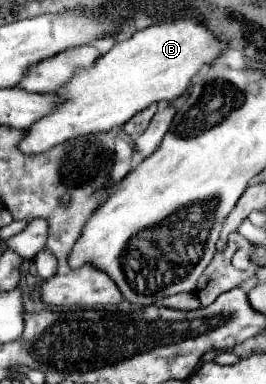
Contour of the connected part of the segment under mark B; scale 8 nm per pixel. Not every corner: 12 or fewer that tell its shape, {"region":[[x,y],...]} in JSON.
{"region":[[195,18],[139,30],[57,92],[37,154],[185,94],[221,42]]}

